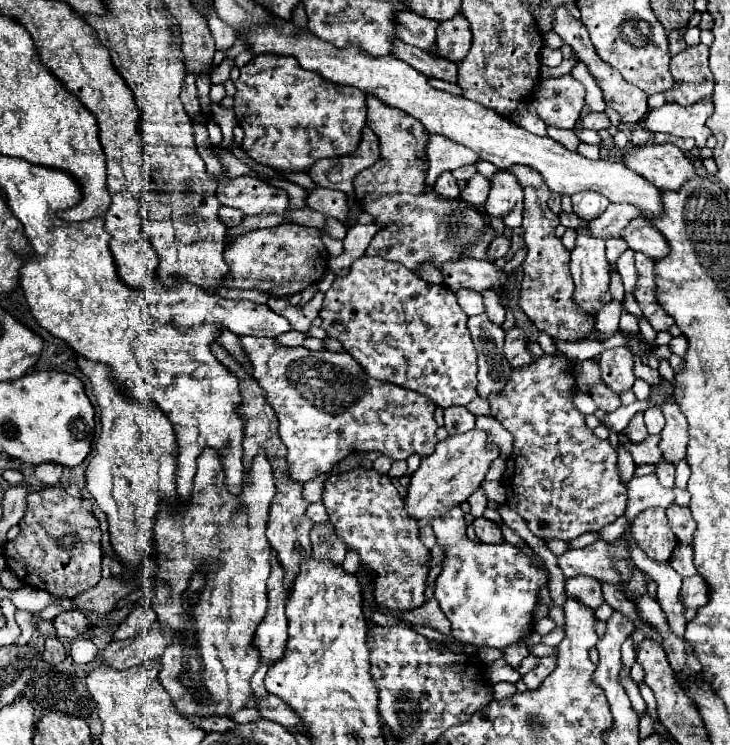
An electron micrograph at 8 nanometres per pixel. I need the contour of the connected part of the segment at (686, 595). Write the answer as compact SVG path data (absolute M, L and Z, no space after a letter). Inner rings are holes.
M695 574L691 578L683 578L683 588L681 588L681 602L685 608L701 608L707 604L709 592L707 592L707 582L703 582L703 576Z

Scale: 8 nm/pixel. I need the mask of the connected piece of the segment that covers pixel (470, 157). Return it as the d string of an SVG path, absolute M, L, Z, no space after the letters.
M429 134L425 148L427 148L427 164L429 164L425 184L429 188L433 188L433 184L443 172L461 168L465 164L475 164L479 160L479 156L475 156L471 150L455 144L453 140L447 140L445 136Z

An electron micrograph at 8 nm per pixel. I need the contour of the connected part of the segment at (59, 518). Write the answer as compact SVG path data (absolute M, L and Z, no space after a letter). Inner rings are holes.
M61 486L31 492L27 496L27 512L19 520L19 528L21 528L19 536L5 544L3 558L5 558L5 568L11 570L25 586L45 590L61 598L73 598L93 588L101 580L101 562L103 562L101 544L99 544L101 528L99 528L99 520L83 506L81 498L69 496Z

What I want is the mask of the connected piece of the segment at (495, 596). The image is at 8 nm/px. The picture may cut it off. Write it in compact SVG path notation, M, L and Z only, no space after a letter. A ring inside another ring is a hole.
M451 508L443 516L435 516L431 526L435 530L437 544L447 548L443 570L435 580L435 598L453 624L453 638L475 644L477 648L493 646L499 650L527 638L535 622L533 608L539 602L537 590L547 584L545 572L533 566L533 562L523 556L523 550L509 542L471 542L465 534L461 508Z

